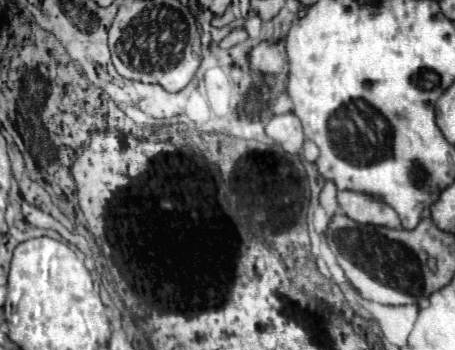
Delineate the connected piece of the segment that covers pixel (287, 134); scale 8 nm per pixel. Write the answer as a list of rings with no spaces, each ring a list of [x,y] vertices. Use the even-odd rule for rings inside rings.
[[[292,112],[282,114],[282,116],[274,116],[266,126],[266,134],[272,140],[276,140],[288,154],[298,154],[298,150],[304,144],[302,124]]]

